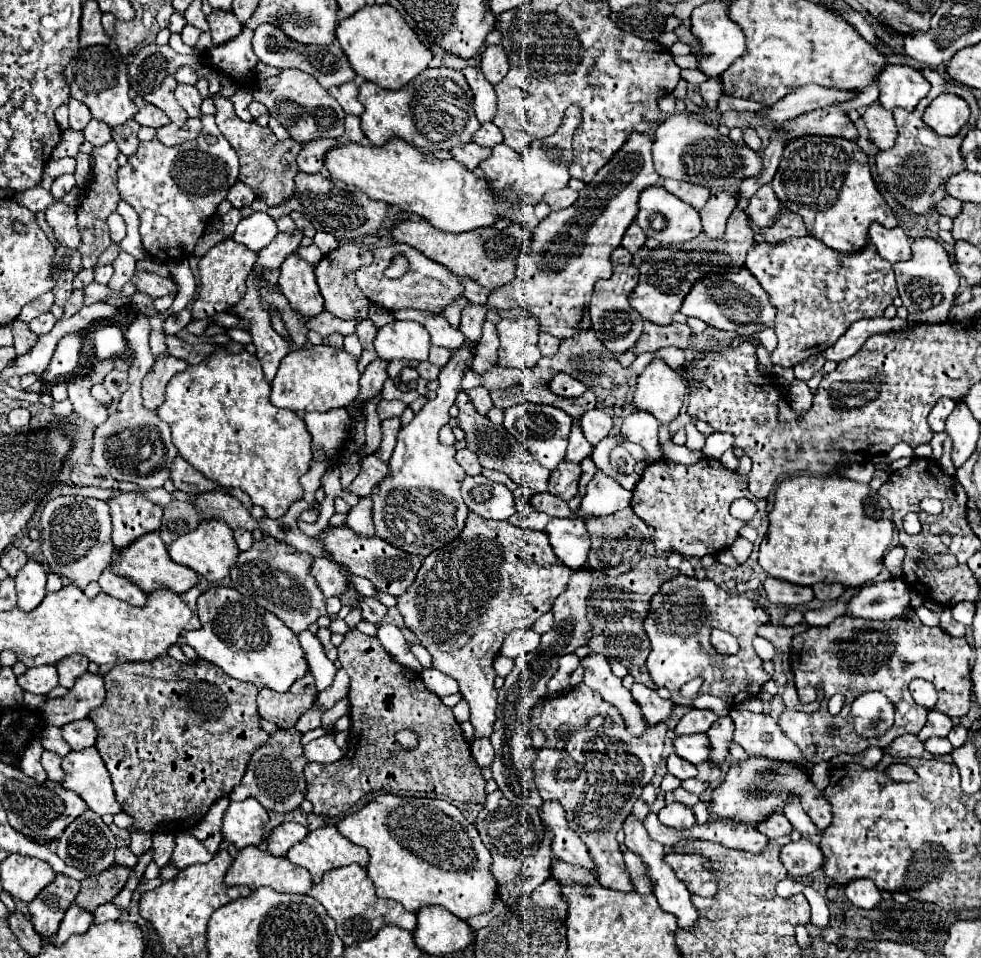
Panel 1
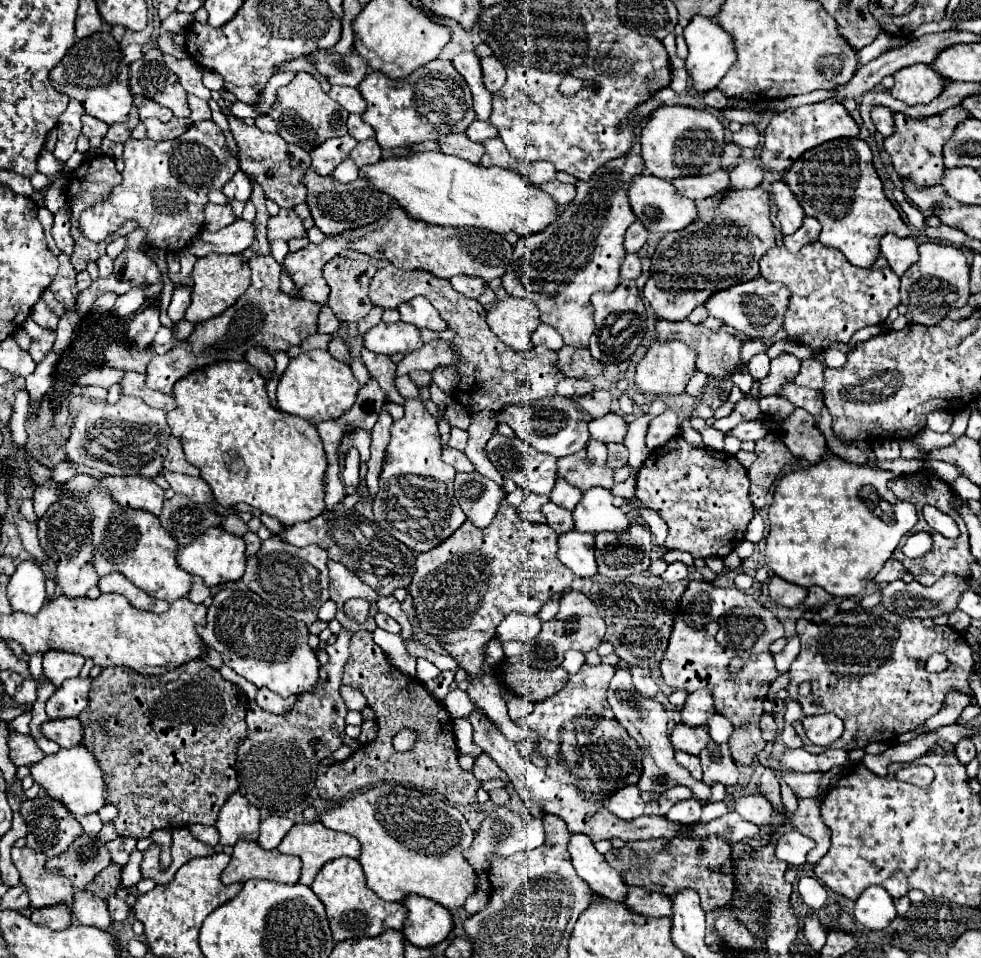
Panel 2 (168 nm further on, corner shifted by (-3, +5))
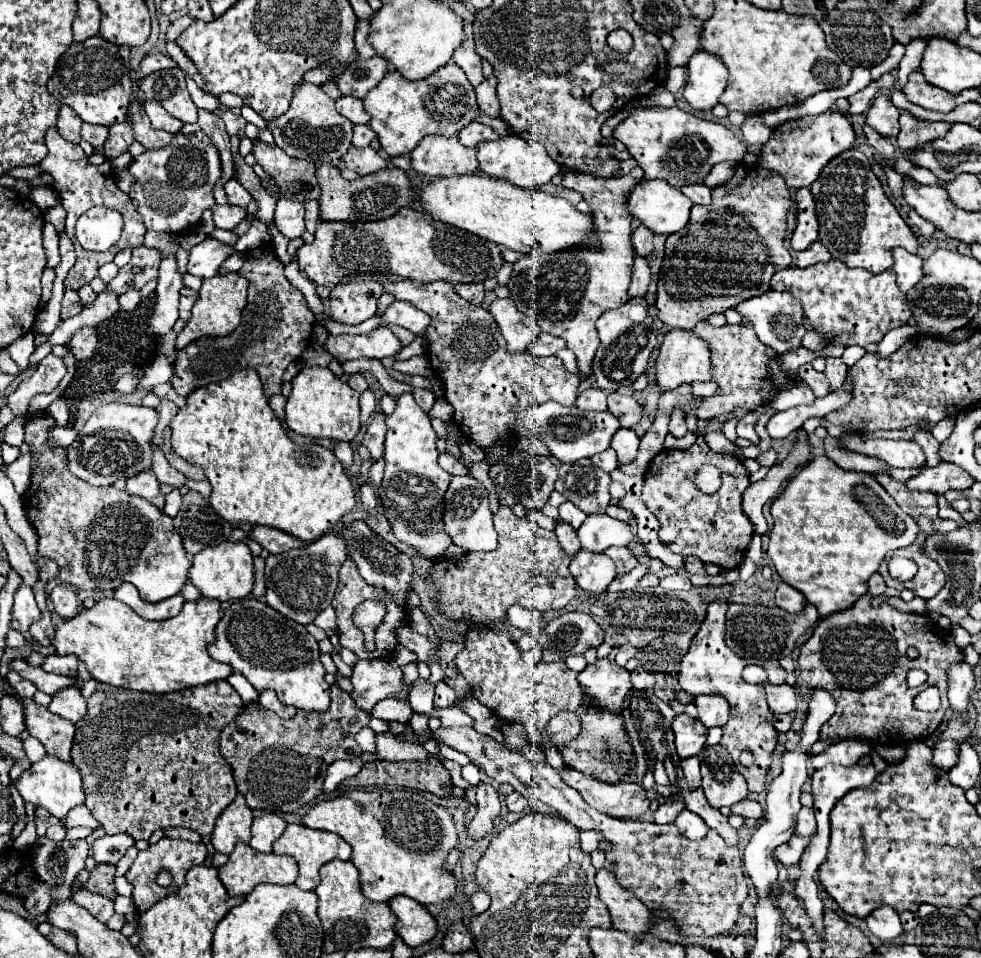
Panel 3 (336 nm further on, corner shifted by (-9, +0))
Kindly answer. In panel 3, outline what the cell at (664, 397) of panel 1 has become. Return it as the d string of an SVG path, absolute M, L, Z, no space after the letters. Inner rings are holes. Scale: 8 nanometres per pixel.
M672 329L666 333L664 343L660 345L660 353L656 357L656 385L662 391L676 389L678 385L684 383L694 383L694 381L712 381L710 373L710 351L708 345L696 337L692 331L682 331L682 329Z

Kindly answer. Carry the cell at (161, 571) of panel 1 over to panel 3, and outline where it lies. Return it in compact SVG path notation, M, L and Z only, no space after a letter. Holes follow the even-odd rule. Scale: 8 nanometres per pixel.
M48 413L30 415L26 423L26 443L32 445L34 465L32 465L32 483L30 489L22 495L28 519L38 531L38 551L44 557L50 557L60 567L60 581L70 583L76 589L114 589L120 583L132 583L144 601L158 603L168 597L174 597L182 591L184 583L188 581L190 559L182 547L182 539L172 525L172 517L154 509L148 501L140 497L130 497L126 491L118 491L110 487L94 487L78 477L74 477L66 469L64 449L52 447L48 439L48 429L54 425L54 419ZM68 531L74 531L72 537Z

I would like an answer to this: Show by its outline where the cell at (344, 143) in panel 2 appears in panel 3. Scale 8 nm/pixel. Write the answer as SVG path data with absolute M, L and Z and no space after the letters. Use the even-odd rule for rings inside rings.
M350 147L348 153L344 157L338 159L336 167L348 167L352 171L358 171L360 175L368 175L368 173L374 173L374 171L380 171L384 167L388 167L386 159L382 159L372 147L364 147L364 149L358 149L358 147Z

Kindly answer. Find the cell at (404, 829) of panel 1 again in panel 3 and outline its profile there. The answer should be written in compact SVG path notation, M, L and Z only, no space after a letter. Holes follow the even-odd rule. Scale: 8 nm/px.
M354 789L336 799L316 803L304 817L302 823L310 829L324 829L340 835L346 843L352 845L352 863L360 871L362 893L372 901L390 901L396 895L406 895L416 899L422 905L442 905L454 901L460 893L458 879L452 869L446 869L448 847L458 845L458 831L452 815L434 801L426 799L422 793L412 789L376 789L362 791Z

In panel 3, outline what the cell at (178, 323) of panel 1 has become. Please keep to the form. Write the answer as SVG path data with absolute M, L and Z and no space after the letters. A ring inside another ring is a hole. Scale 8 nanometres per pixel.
M182 289L180 293L180 319L188 321L190 319L190 311L192 311L192 305L196 303L196 297L198 297L198 291L192 291L192 289Z

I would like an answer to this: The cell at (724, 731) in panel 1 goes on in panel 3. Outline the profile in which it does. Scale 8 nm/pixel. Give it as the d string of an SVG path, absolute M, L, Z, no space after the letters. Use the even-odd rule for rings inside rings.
M702 759L702 789L712 807L730 807L748 795L744 777L732 767L730 761L718 759Z

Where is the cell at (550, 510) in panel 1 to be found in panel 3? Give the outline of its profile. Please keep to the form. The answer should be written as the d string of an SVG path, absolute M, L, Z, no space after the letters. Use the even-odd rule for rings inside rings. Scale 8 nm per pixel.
M558 521L554 533L556 533L556 537L558 537L562 549L564 549L568 555L578 553L578 549L580 549L580 541L578 541L578 537L576 537L576 531L574 531L568 523Z

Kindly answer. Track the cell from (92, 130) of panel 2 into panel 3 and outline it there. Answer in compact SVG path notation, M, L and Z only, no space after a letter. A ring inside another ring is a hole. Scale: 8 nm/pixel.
M90 123L82 125L82 139L88 141L94 149L100 149L104 145L106 137L108 137L108 127L98 127L98 125L90 125Z

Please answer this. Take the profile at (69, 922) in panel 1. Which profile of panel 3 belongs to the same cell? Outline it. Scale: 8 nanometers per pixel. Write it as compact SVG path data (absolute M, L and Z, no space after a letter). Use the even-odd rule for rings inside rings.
M84 887L74 889L74 891L72 891L72 899L74 899L78 905L86 907L86 909L88 909L98 921L102 921L102 923L106 923L106 921L114 915L114 903L112 903L110 899L106 899L106 897L102 897L102 895L96 895L96 893L90 893L90 891L84 889Z

